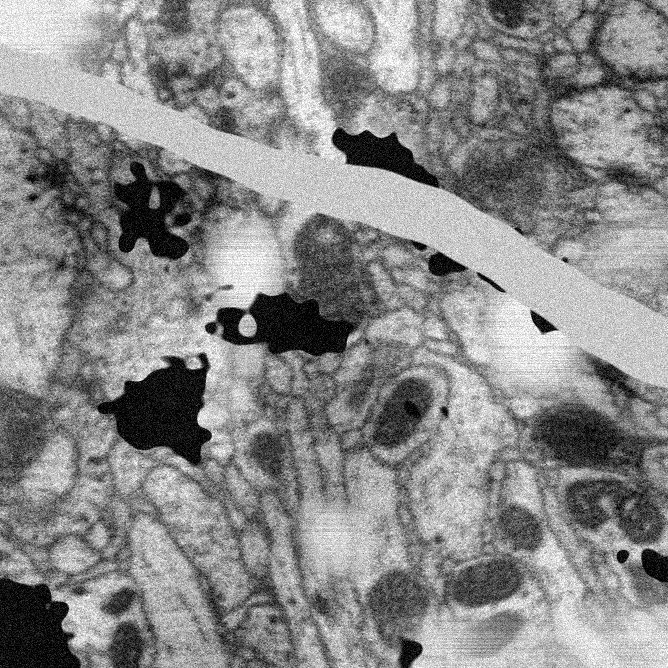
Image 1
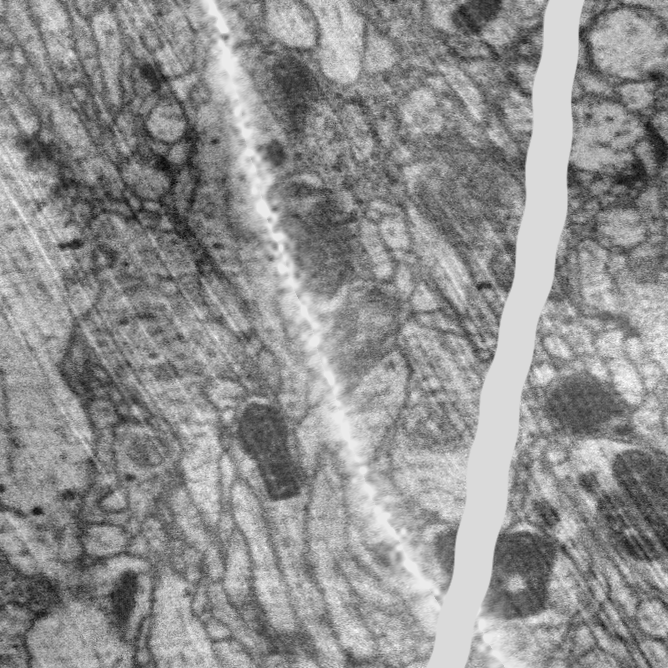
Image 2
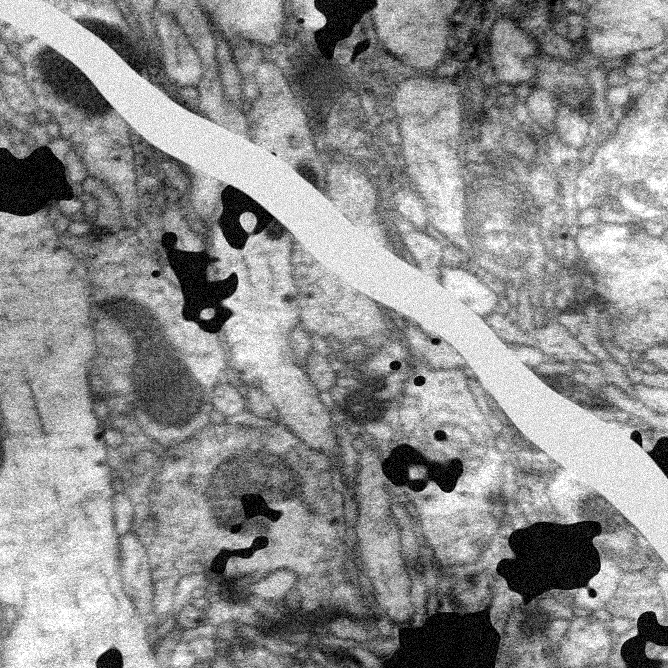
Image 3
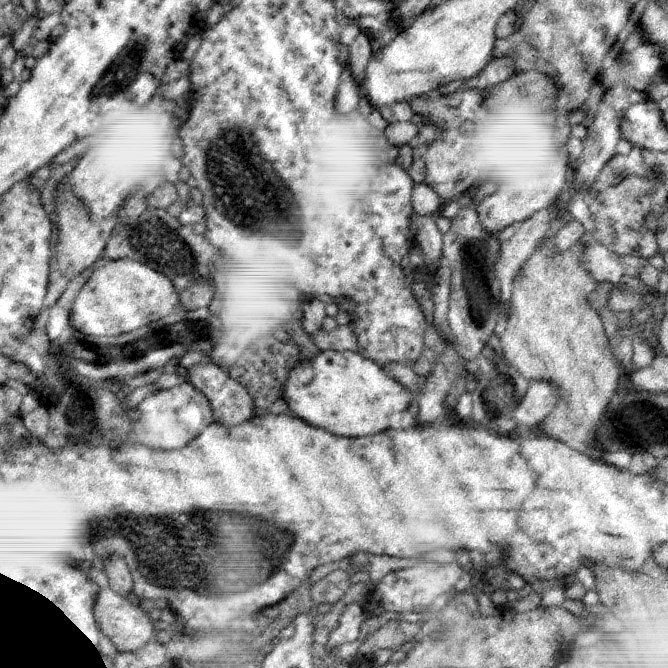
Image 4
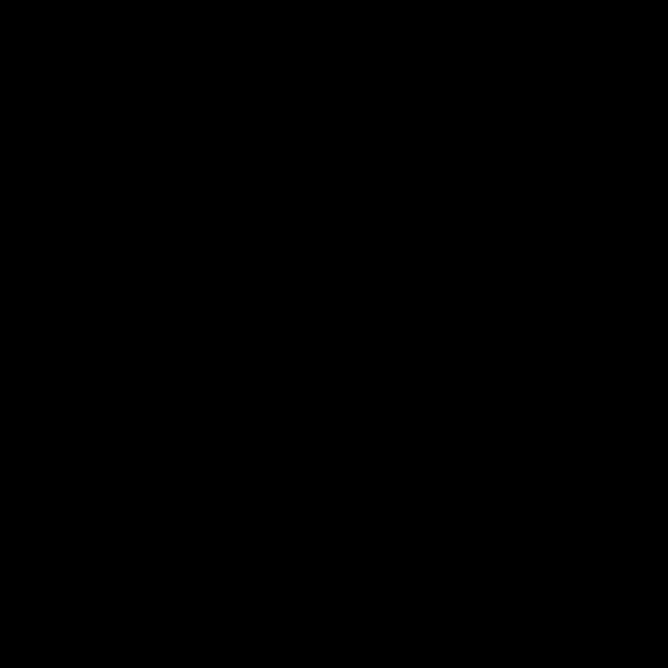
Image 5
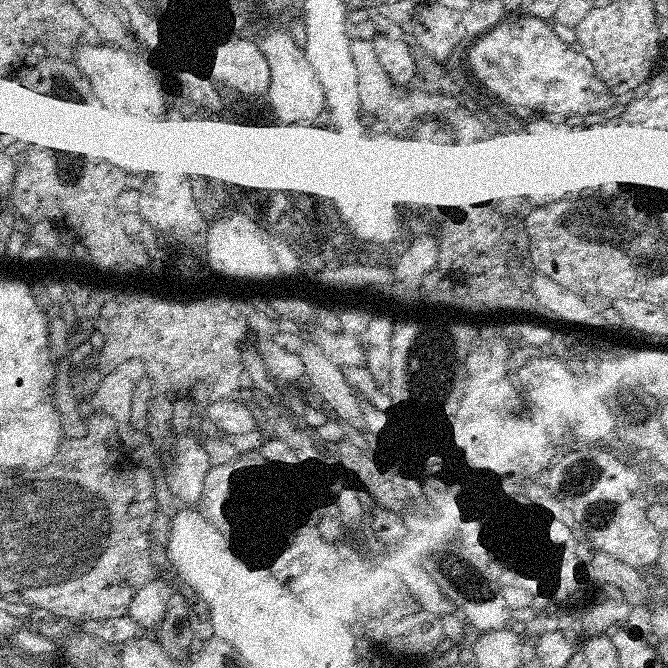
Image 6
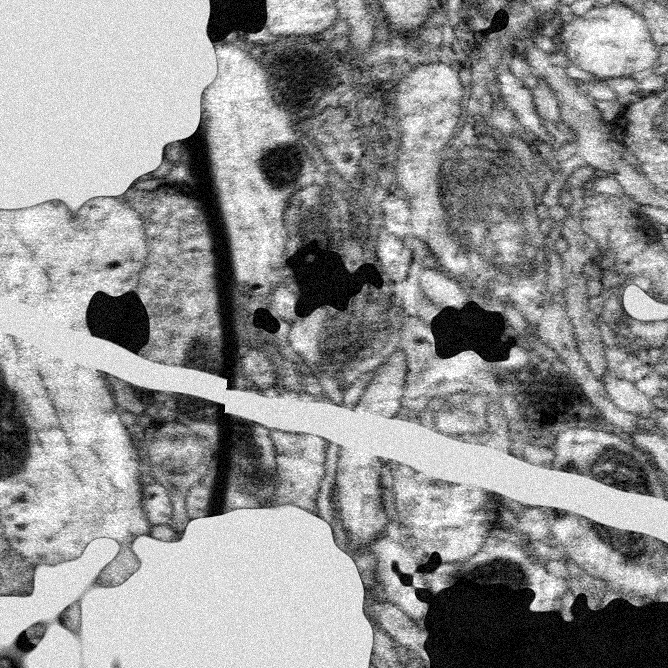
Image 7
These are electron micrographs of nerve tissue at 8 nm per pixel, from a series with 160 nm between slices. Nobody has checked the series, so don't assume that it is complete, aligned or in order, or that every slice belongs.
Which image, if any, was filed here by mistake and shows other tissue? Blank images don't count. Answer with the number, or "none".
4

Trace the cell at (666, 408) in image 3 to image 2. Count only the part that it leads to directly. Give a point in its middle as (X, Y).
(626, 379)

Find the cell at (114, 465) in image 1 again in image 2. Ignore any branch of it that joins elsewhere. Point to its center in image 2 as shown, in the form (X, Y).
(143, 456)

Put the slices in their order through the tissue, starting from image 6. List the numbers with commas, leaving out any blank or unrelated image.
6, 1, 2, 7, 3

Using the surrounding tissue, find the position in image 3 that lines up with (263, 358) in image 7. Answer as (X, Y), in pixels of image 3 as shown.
(270, 384)

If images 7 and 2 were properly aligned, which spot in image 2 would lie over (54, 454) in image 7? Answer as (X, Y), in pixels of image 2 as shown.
(25, 452)

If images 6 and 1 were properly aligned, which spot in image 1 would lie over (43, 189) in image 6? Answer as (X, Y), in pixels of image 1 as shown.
(150, 36)

